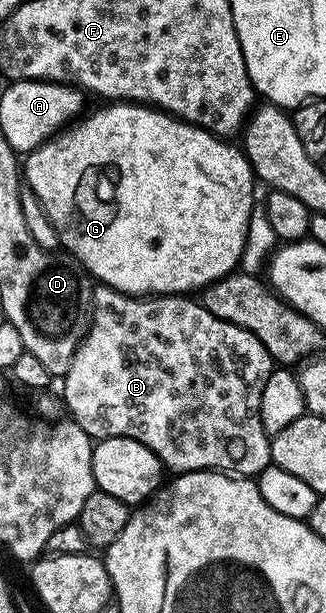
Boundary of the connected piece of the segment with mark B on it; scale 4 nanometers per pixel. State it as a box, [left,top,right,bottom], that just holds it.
[69,284,273,475]

